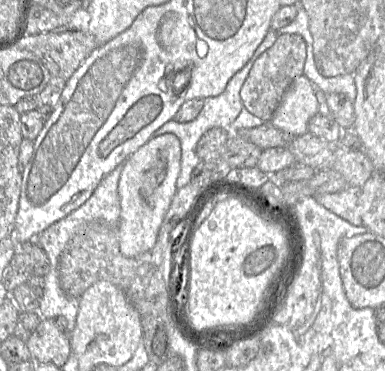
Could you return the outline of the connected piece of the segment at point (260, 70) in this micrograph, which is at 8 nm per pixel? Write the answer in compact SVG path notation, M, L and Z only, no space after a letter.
M278 35L274 44L254 62L240 90L244 108L264 122L270 122L287 88L296 77L303 75L305 59L306 43L300 35Z

